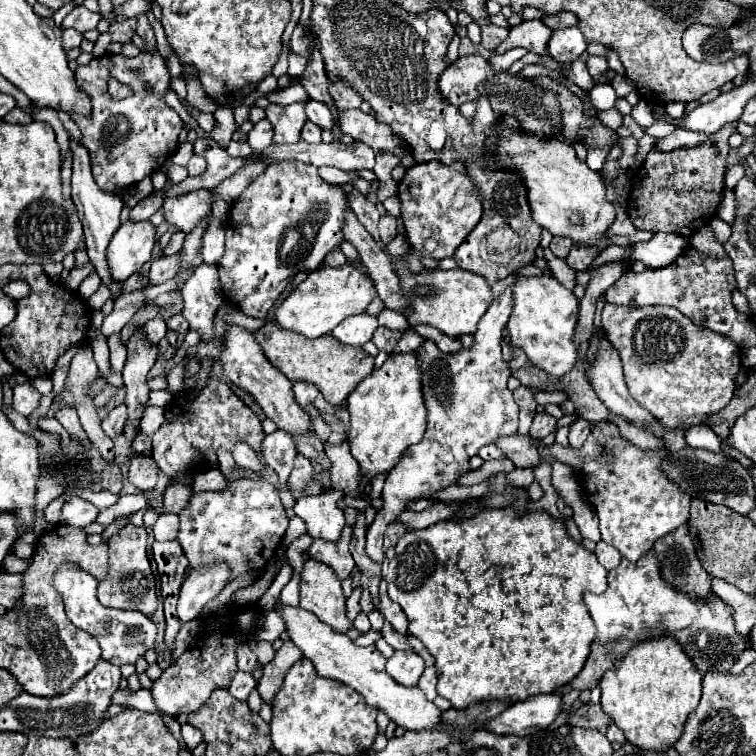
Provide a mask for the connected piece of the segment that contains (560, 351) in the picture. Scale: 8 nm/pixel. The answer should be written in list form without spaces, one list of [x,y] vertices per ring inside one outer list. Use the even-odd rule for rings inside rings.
[[[520,276],[514,284],[514,310],[508,320],[510,340],[514,346],[526,352],[532,366],[560,380],[580,360],[578,348],[574,344],[578,310],[580,310],[580,302],[574,296],[574,292],[564,288],[556,278]]]

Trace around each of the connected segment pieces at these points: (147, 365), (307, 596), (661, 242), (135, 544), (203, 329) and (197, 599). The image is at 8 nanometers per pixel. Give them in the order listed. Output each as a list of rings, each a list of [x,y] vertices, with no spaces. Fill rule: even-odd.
[[[136,328],[126,342],[126,350],[128,350],[128,358],[126,358],[122,376],[124,376],[124,388],[126,388],[128,422],[124,426],[124,434],[128,440],[134,440],[138,432],[138,422],[144,414],[148,392],[150,392],[150,388],[146,386],[146,376],[158,358],[158,348],[146,342],[142,328]]]
[[[306,560],[300,588],[300,608],[310,610],[340,634],[346,634],[352,628],[352,622],[346,616],[346,598],[340,580],[330,566]]]
[[[656,232],[648,242],[638,242],[634,244],[632,256],[626,260],[620,260],[624,266],[632,264],[632,262],[644,262],[646,268],[662,268],[672,264],[682,248],[686,246],[686,238],[680,234],[668,234],[668,232]]]
[[[126,524],[108,540],[108,574],[98,584],[98,600],[104,606],[120,610],[142,610],[146,616],[152,616],[156,610],[156,582],[152,576],[150,560],[146,554],[146,530],[144,526]]]
[[[214,264],[198,266],[180,292],[184,298],[182,314],[190,322],[190,330],[198,330],[202,342],[214,340],[214,328],[212,328],[214,316],[224,304],[216,266]]]
[[[218,562],[218,566],[206,566],[206,570],[190,570],[178,600],[180,622],[188,622],[198,618],[206,602],[216,598],[230,580],[230,566],[226,562]]]

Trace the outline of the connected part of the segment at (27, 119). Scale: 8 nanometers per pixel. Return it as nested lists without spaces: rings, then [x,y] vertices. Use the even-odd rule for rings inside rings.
[[[14,108],[12,112],[8,112],[8,114],[4,116],[4,120],[10,122],[10,124],[30,124],[30,122],[32,122],[32,116],[26,114],[26,112],[20,110],[20,108]]]

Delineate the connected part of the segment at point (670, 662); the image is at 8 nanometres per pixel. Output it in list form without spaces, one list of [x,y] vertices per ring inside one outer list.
[[[658,638],[636,644],[622,662],[600,680],[602,710],[624,732],[626,742],[654,752],[666,752],[682,736],[684,722],[696,710],[702,694],[702,674],[674,638]]]

